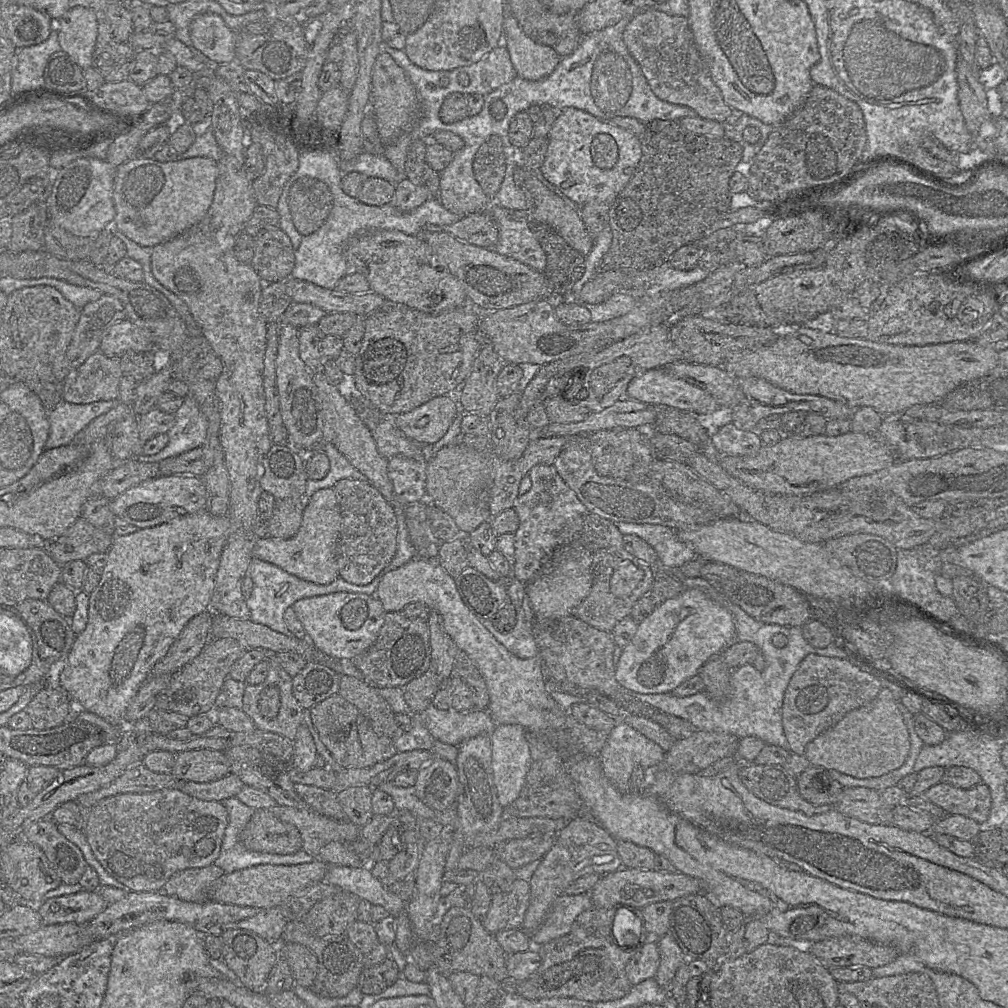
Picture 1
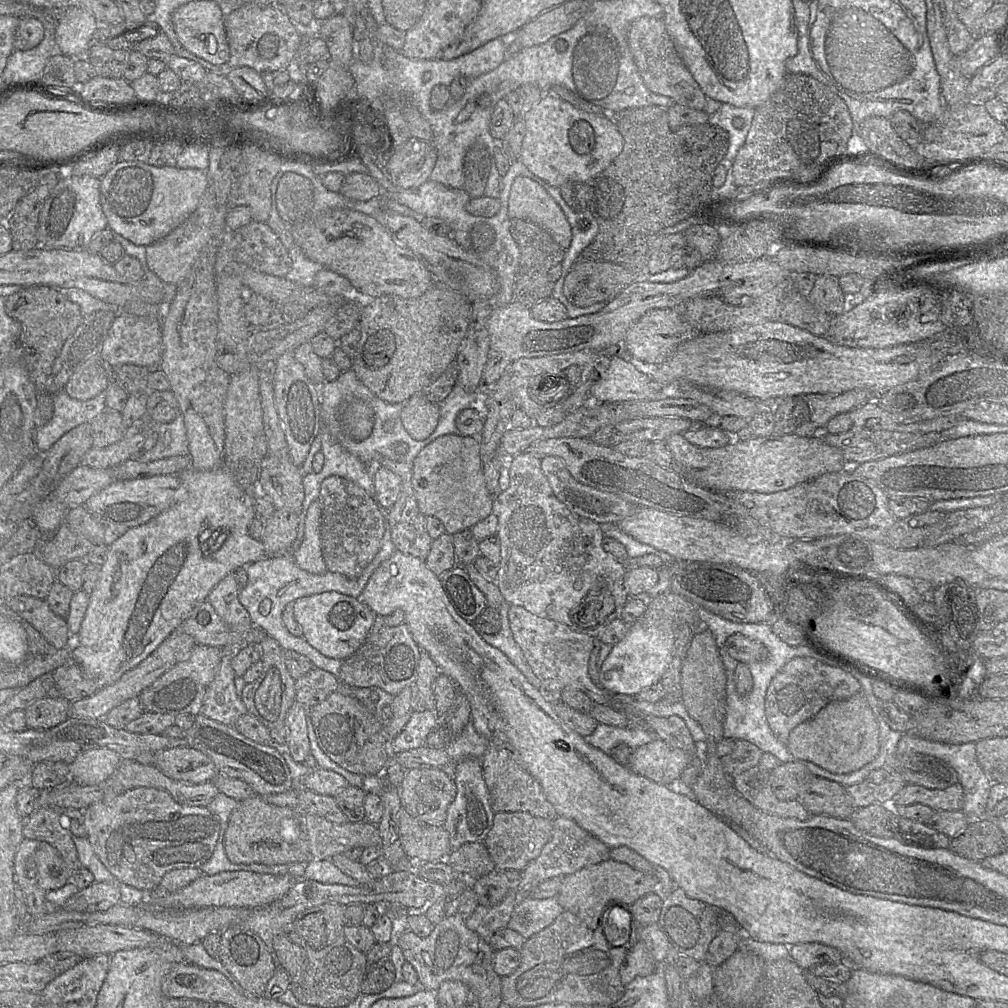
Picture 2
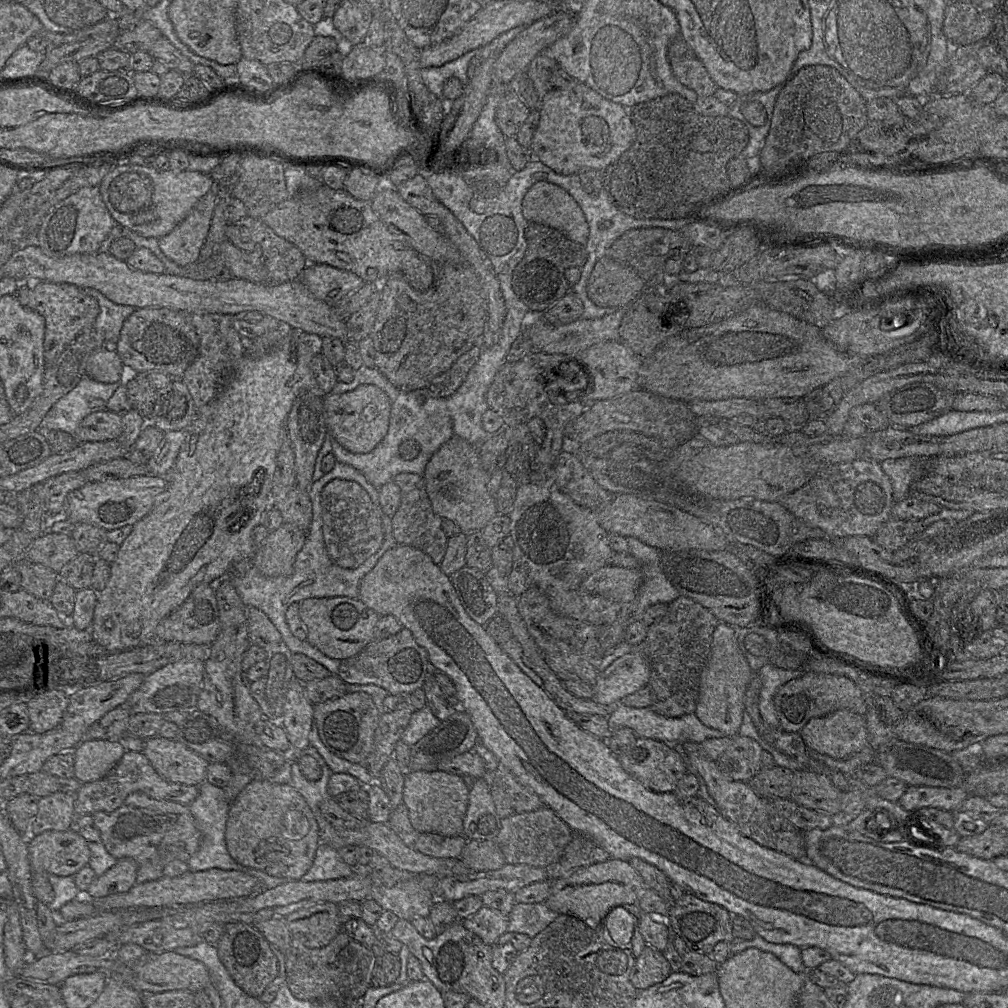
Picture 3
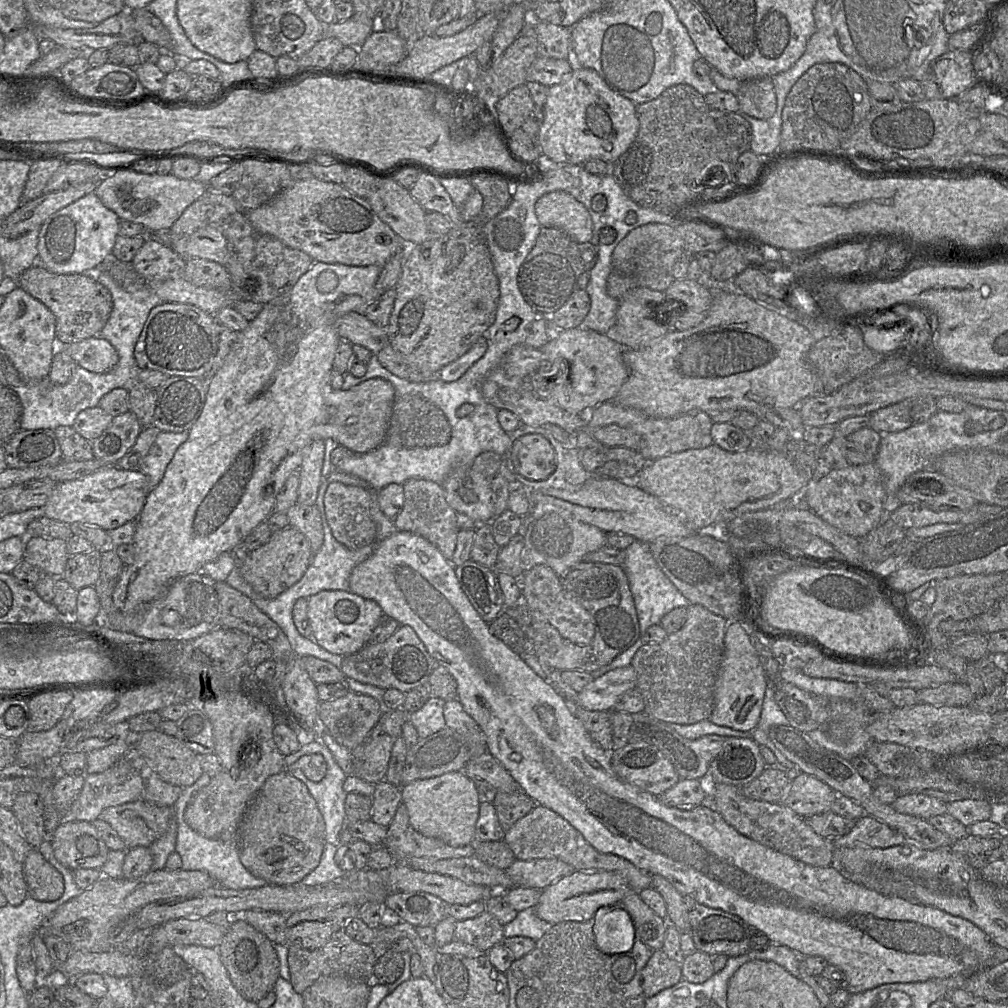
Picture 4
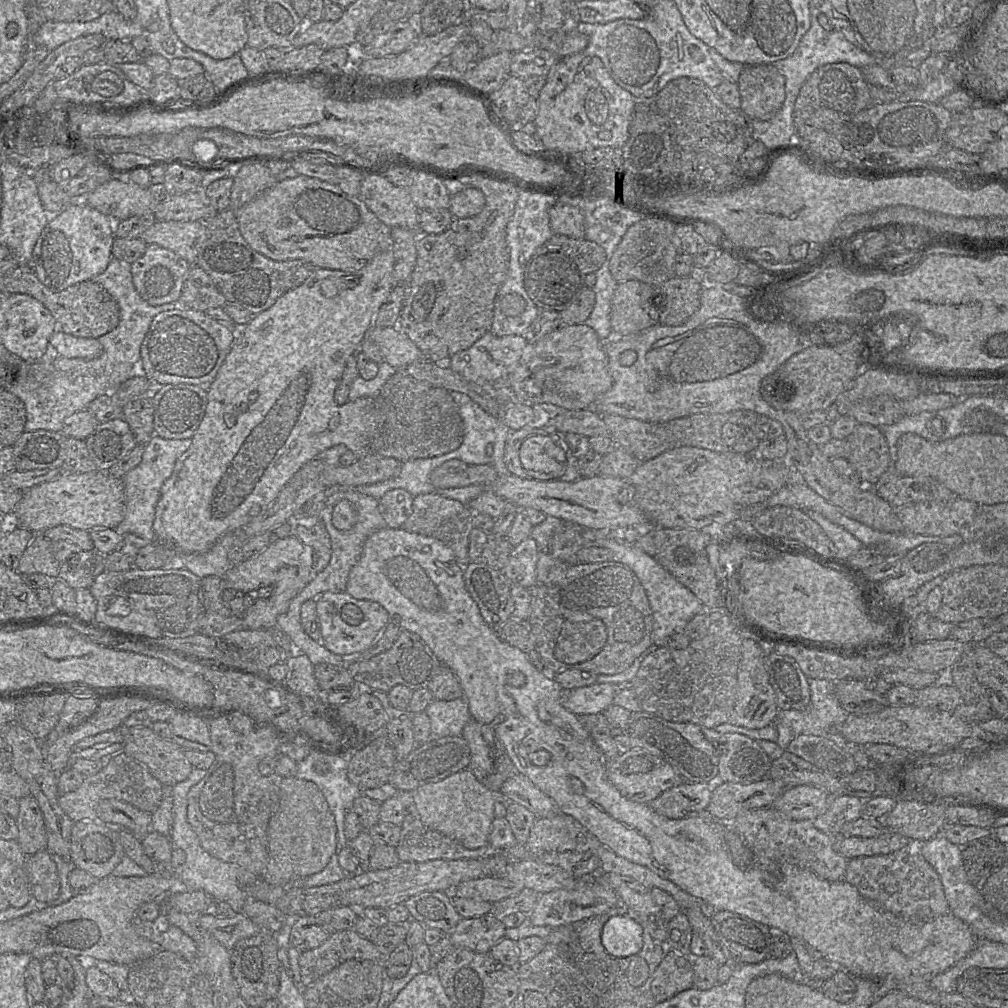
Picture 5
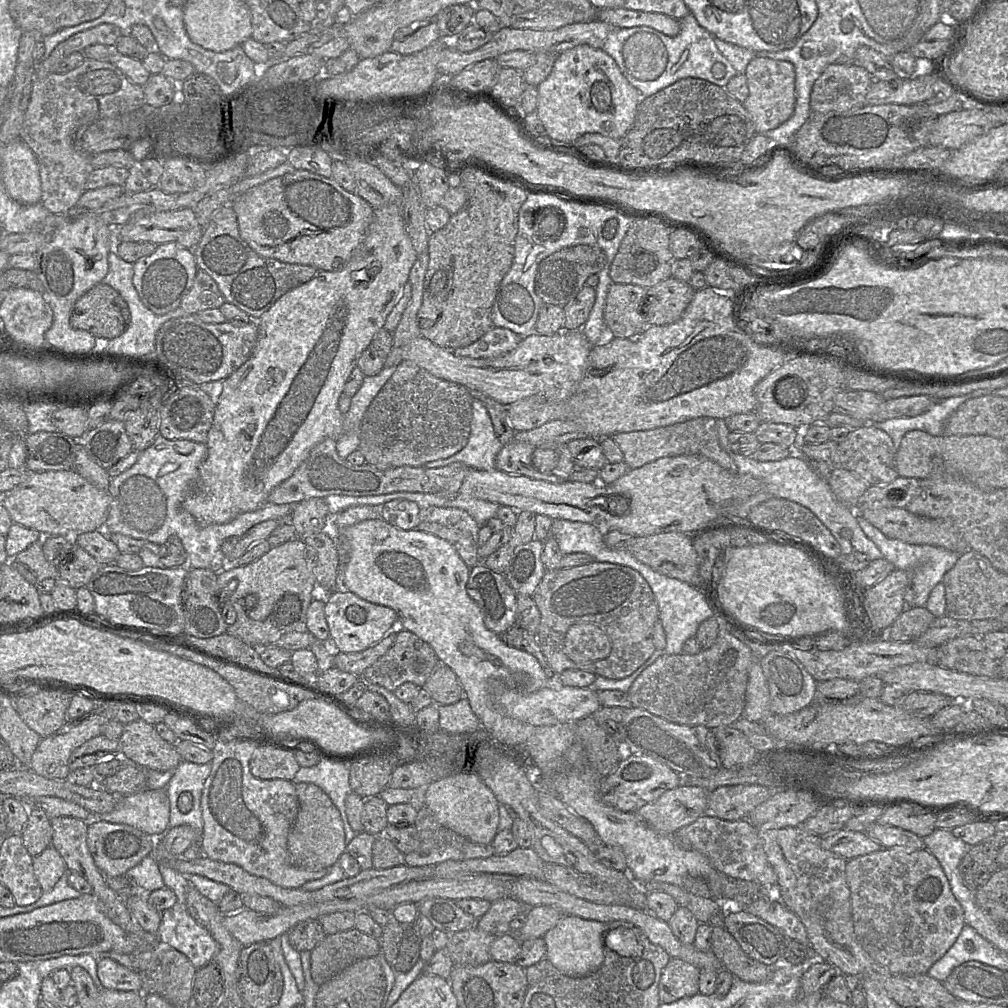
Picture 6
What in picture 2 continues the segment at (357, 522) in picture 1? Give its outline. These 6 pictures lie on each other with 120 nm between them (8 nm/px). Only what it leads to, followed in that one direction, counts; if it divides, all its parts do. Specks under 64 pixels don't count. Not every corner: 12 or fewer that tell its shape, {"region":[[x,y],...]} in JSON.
{"region":[[327,478],[327,570],[356,579],[390,525],[354,481]]}

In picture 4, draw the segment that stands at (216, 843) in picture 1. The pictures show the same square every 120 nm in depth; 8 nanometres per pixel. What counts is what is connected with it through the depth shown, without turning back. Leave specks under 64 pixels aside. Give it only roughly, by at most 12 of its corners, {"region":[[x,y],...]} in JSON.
{"region":[[145,801],[104,809],[127,850],[167,830],[172,807]]}

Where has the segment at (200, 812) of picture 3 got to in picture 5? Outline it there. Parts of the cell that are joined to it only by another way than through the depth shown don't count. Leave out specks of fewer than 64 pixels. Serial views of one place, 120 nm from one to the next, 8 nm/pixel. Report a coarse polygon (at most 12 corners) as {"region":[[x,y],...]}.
{"region":[[194,767],[173,786],[173,848],[186,854],[178,887],[240,913],[259,877],[210,855],[187,819]]}

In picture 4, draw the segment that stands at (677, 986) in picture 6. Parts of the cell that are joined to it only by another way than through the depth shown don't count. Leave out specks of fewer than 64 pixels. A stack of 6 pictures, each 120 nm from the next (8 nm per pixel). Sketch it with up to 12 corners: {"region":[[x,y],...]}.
{"region":[[654,950],[642,970],[646,998],[677,984],[682,965]]}

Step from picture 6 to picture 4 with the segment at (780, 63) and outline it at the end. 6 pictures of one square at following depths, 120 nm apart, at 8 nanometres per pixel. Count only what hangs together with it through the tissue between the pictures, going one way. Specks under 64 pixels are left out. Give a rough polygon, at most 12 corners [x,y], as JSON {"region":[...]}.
{"region":[[772,77],[740,81],[742,114],[768,119],[776,111]]}

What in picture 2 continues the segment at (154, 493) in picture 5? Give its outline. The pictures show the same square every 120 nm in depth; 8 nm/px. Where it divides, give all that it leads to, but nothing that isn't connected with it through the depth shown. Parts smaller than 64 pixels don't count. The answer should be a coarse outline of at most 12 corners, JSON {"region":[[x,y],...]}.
{"region":[[183,415],[167,425],[157,444],[138,457],[152,462],[188,455]]}

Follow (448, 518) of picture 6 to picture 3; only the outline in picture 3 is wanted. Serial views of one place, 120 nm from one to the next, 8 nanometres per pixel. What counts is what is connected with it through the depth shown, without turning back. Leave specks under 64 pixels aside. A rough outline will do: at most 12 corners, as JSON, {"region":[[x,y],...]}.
{"region":[[403,472],[392,516],[396,543],[435,564],[448,537],[432,508],[423,476]]}

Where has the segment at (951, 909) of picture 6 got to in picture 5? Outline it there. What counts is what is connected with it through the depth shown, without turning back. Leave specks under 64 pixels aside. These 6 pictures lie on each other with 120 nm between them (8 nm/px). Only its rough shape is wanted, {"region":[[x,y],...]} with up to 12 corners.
{"region":[[915,843],[849,859],[844,879],[912,921],[950,913]]}

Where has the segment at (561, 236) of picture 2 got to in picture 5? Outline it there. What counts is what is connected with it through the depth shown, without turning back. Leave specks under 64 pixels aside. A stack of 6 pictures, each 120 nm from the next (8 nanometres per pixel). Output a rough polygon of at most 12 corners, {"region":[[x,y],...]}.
{"region":[[556,202],[548,210],[553,234],[585,239],[579,207]]}

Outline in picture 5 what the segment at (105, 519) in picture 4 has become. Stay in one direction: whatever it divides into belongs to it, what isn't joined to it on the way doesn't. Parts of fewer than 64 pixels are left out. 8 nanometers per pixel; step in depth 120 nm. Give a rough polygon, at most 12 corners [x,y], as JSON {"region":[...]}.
{"region":[[97,470],[23,491],[12,527],[115,529],[122,480]]}

